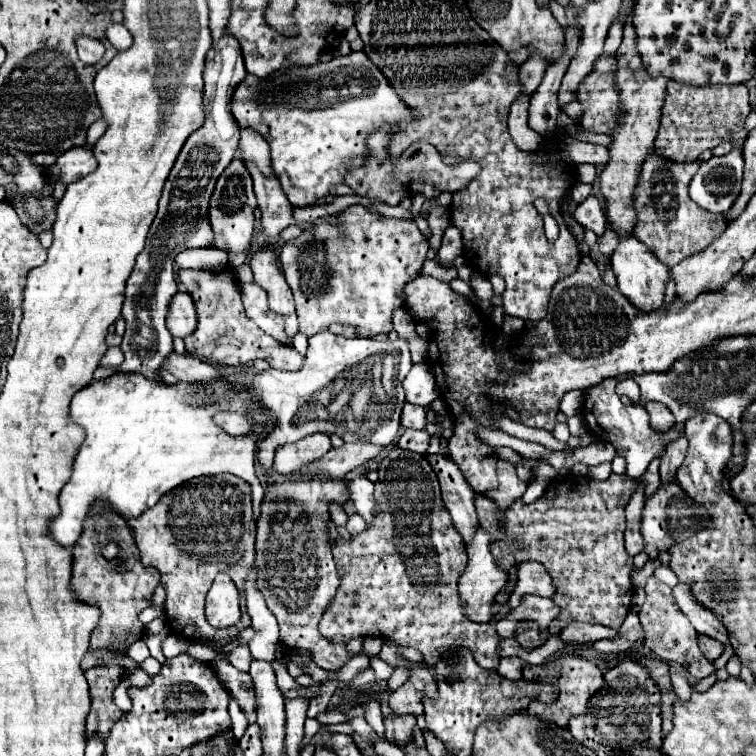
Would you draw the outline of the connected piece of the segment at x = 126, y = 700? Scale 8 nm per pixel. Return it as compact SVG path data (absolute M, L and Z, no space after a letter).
M124 678L124 680L122 680L122 686L118 686L116 692L114 692L114 700L116 700L116 706L118 706L118 708L126 708L126 710L132 708L132 700L130 700L130 696L128 696L128 688L130 688L128 678Z

